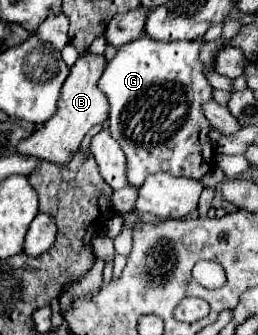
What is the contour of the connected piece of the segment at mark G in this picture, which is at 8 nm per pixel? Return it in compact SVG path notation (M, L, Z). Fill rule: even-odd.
M141 36L121 46L115 58L105 66L99 78L99 90L109 100L109 132L121 144L127 156L127 186L139 188L141 182L155 172L169 172L173 176L185 176L201 180L215 164L215 148L209 140L209 122L203 118L201 104L211 98L211 84L205 78L199 60L201 40L177 40L177 42L151 42Z

